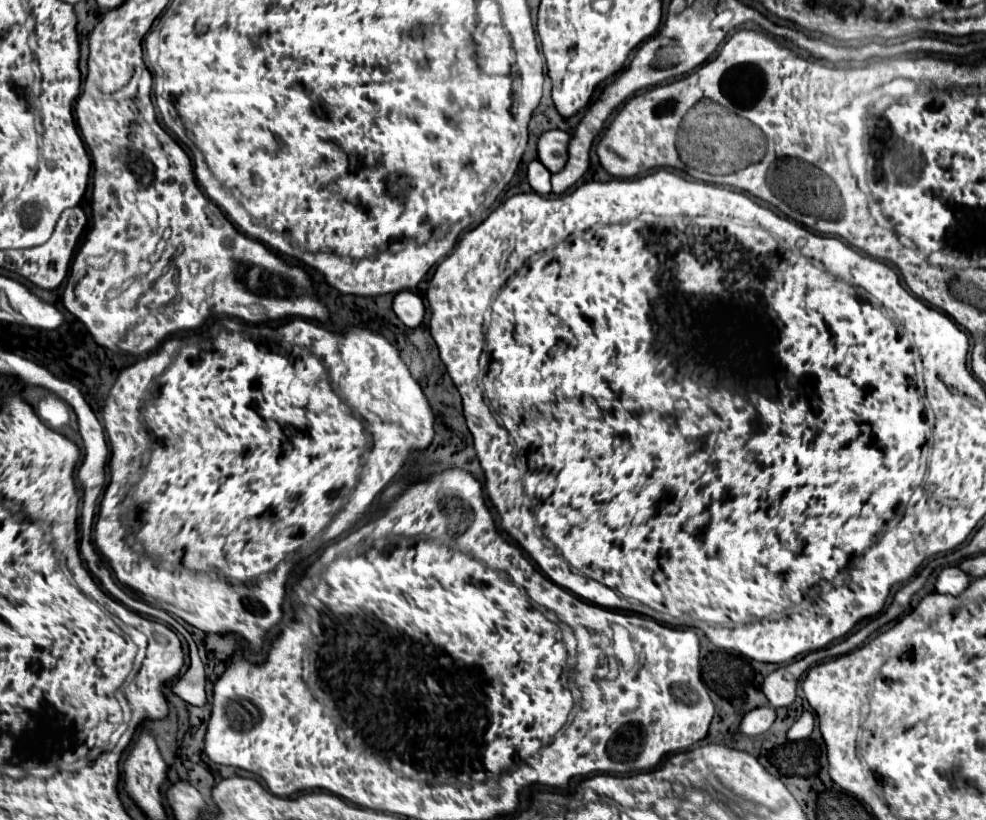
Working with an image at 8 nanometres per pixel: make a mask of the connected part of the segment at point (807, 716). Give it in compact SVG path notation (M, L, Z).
M810 711L802 713L802 717L790 727L788 731L788 739L792 741L800 741L800 739L806 739L814 729L814 715Z

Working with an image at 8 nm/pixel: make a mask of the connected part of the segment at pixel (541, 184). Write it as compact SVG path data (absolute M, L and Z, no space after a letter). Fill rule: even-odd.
M532 161L528 165L528 183L536 193L548 195L550 193L550 171L540 161Z

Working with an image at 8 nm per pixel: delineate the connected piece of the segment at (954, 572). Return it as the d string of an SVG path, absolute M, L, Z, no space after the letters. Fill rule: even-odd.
M946 567L936 579L936 591L938 593L950 593L950 595L960 595L968 585L970 577L964 571L958 571L958 567Z

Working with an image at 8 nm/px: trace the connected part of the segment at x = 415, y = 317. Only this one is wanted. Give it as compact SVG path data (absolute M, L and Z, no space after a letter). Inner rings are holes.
M400 291L398 295L394 295L392 309L406 327L418 327L424 319L424 303L412 291Z

